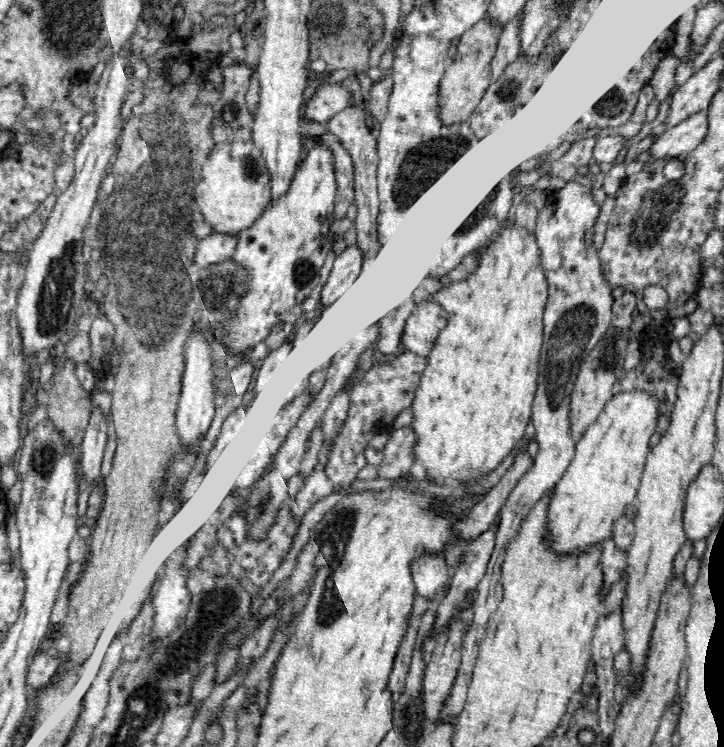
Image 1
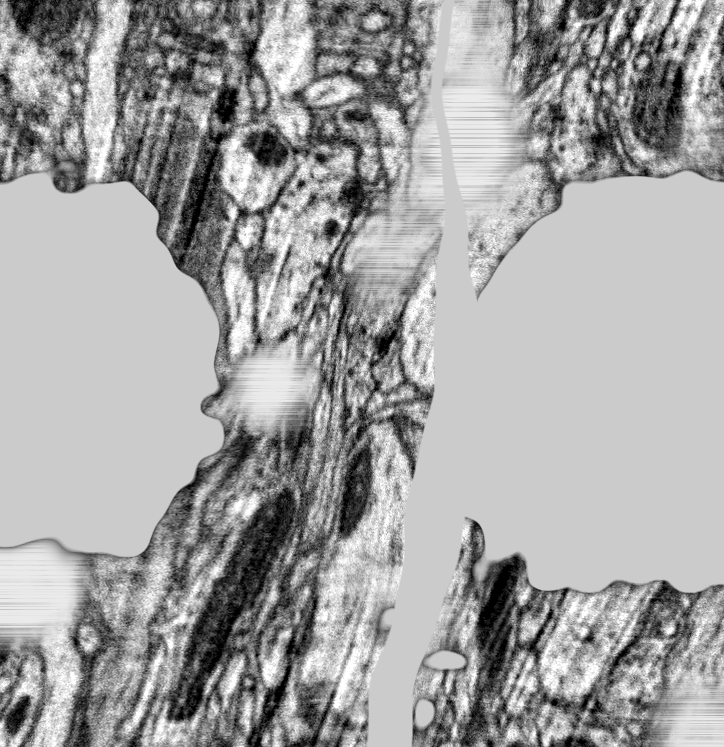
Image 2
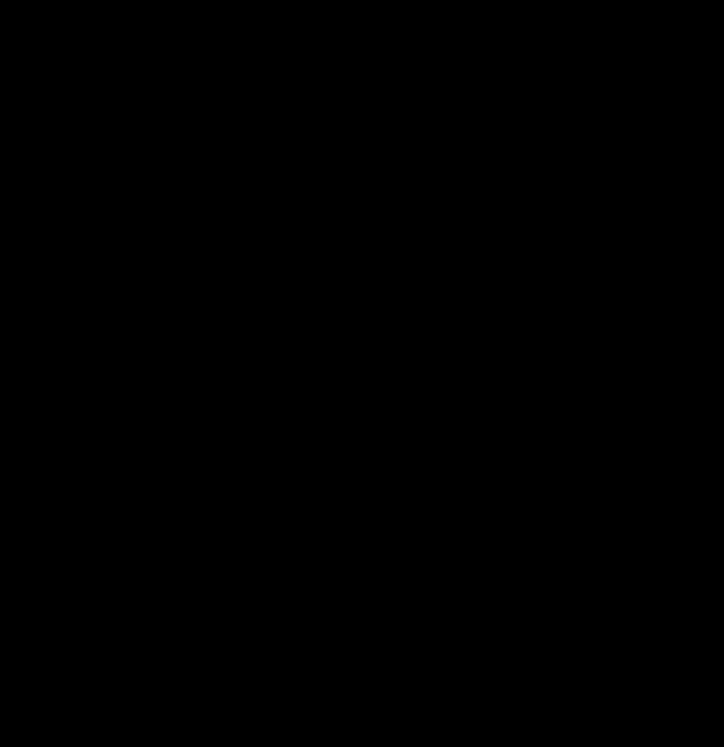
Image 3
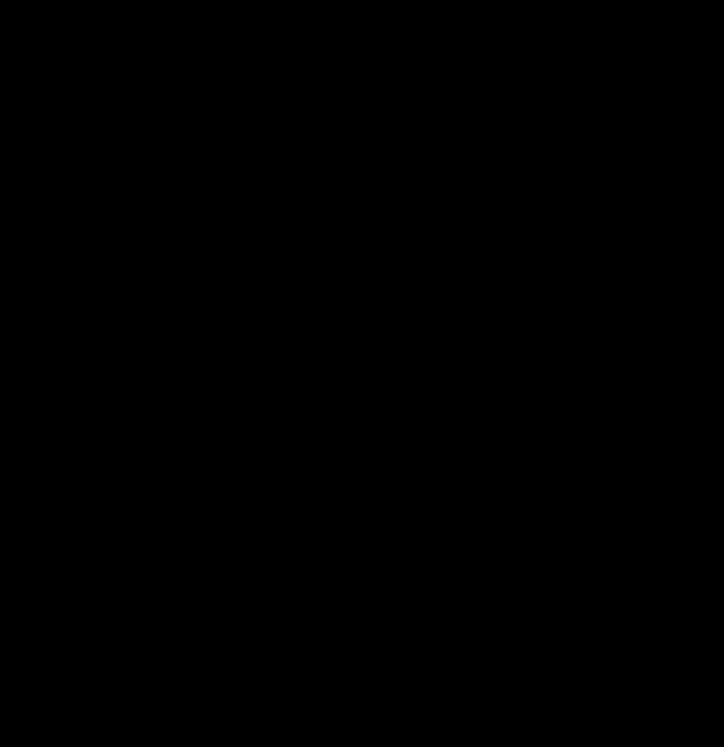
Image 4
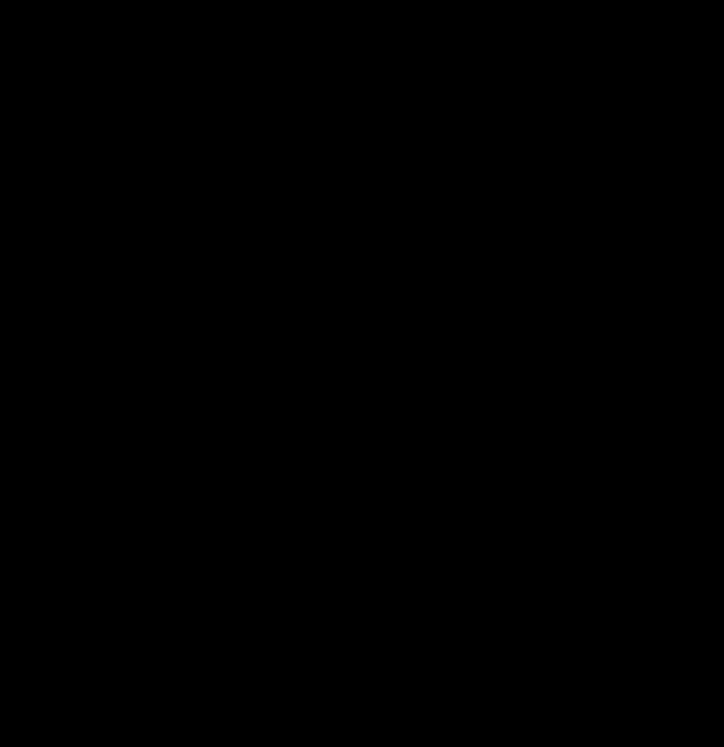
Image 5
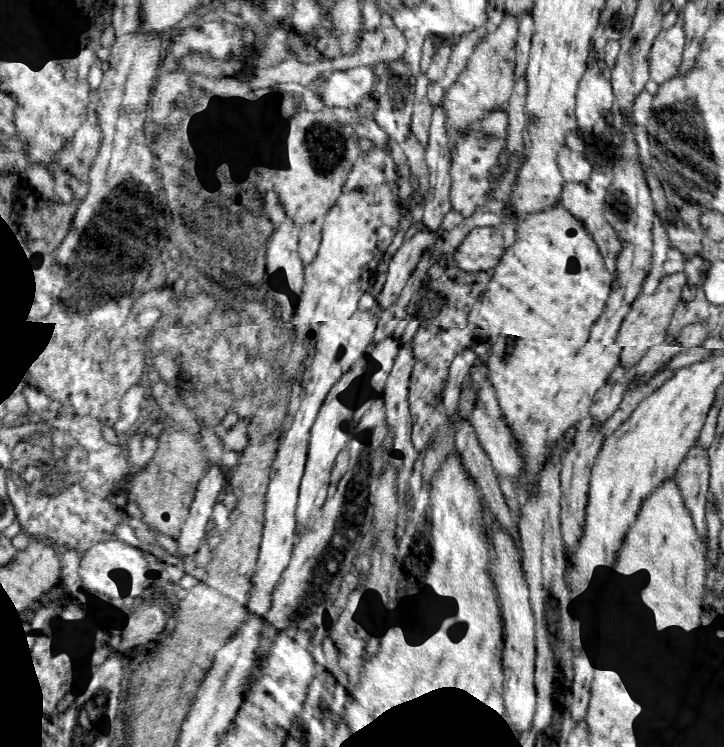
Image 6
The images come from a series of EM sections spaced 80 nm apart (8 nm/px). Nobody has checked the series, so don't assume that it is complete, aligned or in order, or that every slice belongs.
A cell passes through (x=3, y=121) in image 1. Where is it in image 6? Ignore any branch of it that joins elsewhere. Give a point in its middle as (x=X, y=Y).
(x=0, y=114)

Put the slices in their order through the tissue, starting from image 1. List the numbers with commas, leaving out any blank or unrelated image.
1, 2, 6

